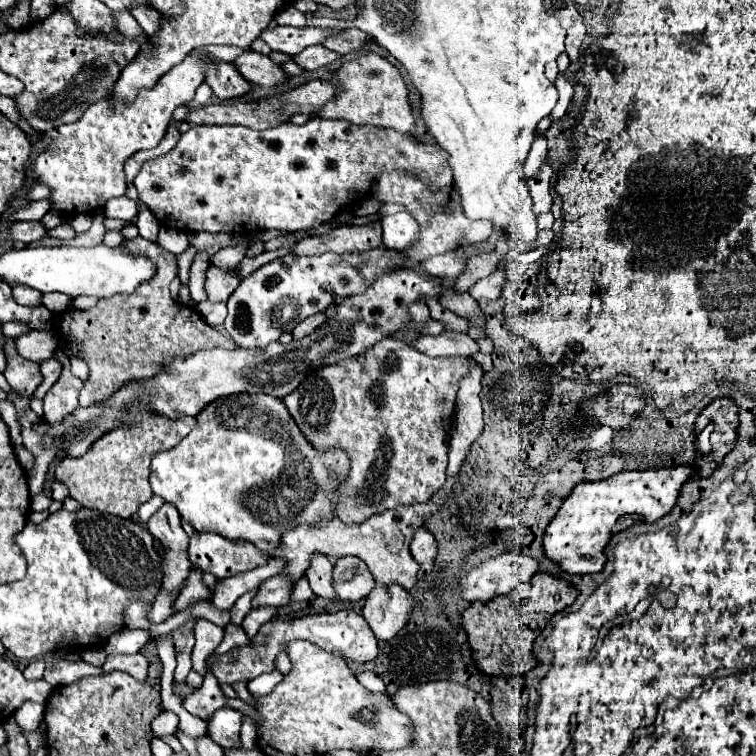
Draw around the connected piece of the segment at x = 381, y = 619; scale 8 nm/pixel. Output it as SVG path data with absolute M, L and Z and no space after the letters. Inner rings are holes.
M377 585L371 595L367 595L363 617L379 641L391 641L407 625L413 605L411 595L399 585Z

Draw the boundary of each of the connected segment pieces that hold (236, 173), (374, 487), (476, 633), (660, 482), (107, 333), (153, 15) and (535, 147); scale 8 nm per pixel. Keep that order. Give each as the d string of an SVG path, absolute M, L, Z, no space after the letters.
M313 117L309 119L305 125L293 125L293 123L283 123L279 127L271 127L271 129L251 129L251 127L243 127L243 125L195 125L189 131L185 131L179 139L179 143L165 155L155 157L147 163L143 163L139 175L135 177L133 185L137 187L139 199L151 209L151 213L169 225L181 227L189 231L207 231L207 233L257 233L263 229L283 229L283 231L303 231L303 229L313 229L319 227L321 223L327 223L331 219L335 219L339 213L345 211L345 207L351 203L351 199L355 197L363 197L371 185L377 181L377 177L383 171L407 171L407 175L417 177L419 181L423 181L431 191L439 191L443 187L449 187L453 183L453 175L451 175L451 167L447 163L447 153L439 147L439 145L429 145L429 143L421 143L413 137L407 137L403 133L397 133L389 127L373 127L373 125L353 125L345 119L323 119L323 117Z
M387 337L365 355L311 371L295 391L283 397L291 417L315 447L345 447L351 457L351 473L335 493L335 497L347 497L347 505L341 499L341 509L343 513L347 509L347 519L355 519L359 525L371 515L395 509L397 505L425 503L439 491L445 483L455 395L461 377L467 373L467 361L467 357L429 357L405 341Z
M541 571L529 583L517 585L517 589L509 595L499 595L489 603L471 603L471 607L463 613L463 629L471 639L471 647L475 647L477 667L487 675L525 675L527 671L531 671L537 665L537 659L533 655L533 639L545 629L555 613L573 605L577 595L577 589L569 581Z
M671 467L671 469L647 469L627 471L613 475L611 479L597 483L581 483L573 489L559 515L551 521L545 531L543 547L545 555L553 559L567 573L601 573L605 567L605 547L615 535L645 521L657 521L671 513L677 505L681 487L695 477L695 467Z
M143 237L123 243L137 255L147 255L157 263L157 273L151 283L143 283L139 291L131 295L115 295L99 299L89 311L69 311L65 317L65 337L77 339L83 347L83 361L91 369L91 379L85 381L79 405L89 407L93 403L109 399L121 385L133 379L149 379L161 373L173 359L183 359L201 349L235 349L229 337L207 325L195 309L179 305L169 295L169 283L177 277L177 255L165 251L161 245Z
M135 7L135 11L131 11L133 17L137 19L137 23L145 29L147 35L157 35L161 29L161 15L155 9L147 9L147 7Z
M546 137L536 138L527 156L523 169L526 179L530 178L531 175L541 166L547 152L548 148Z

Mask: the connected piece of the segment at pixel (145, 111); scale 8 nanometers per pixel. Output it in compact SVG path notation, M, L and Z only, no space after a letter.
M211 45L197 47L189 51L189 55L171 67L153 89L143 89L137 95L135 103L121 103L103 99L93 103L79 121L71 125L61 125L59 137L51 141L47 151L43 151L35 161L35 175L39 183L45 183L53 189L49 195L51 209L65 211L69 215L77 213L95 213L99 211L107 199L121 197L127 191L123 163L127 157L141 149L153 149L165 137L173 111L179 105L189 103L195 97L197 87L205 81L205 73L209 63L225 61L233 63L241 53L249 49L227 47L227 45Z

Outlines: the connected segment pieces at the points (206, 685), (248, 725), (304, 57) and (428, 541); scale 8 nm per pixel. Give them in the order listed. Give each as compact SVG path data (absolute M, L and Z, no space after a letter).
M207 671L203 685L195 693L185 695L181 701L183 701L183 707L191 715L197 715L201 719L209 719L215 711L227 707L227 699L225 699L217 679L211 675L211 671Z
M243 715L243 727L241 727L241 745L243 749L253 749L255 747L255 739L257 739L257 729L255 729L255 721L247 715Z
M313 45L313 47L307 47L303 53L295 55L293 61L297 65L301 65L303 69L307 69L307 71L315 71L319 67L325 67L325 65L337 61L339 57L341 57L339 53L335 53L335 51L331 51L323 45Z
M427 529L415 531L415 539L411 543L411 553L413 553L413 559L421 567L419 577L431 573L431 569L435 565L435 557L437 557L437 543L435 543L435 537L431 535L431 531L427 531Z

